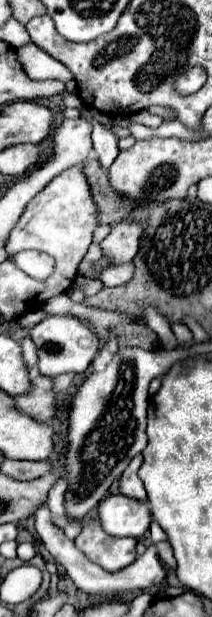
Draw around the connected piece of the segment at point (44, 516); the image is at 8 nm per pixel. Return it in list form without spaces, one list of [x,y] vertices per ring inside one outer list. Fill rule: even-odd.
[[[40,504],[36,510],[34,510],[34,520],[36,520],[36,532],[40,536],[40,540],[44,542],[44,546],[48,548],[48,552],[54,556],[54,560],[66,570],[66,574],[72,578],[72,582],[76,584],[78,590],[86,592],[88,596],[98,596],[98,598],[118,598],[118,596],[124,596],[128,592],[134,592],[134,590],[146,590],[146,588],[152,588],[156,584],[160,584],[166,576],[166,570],[156,554],[156,548],[154,544],[146,548],[146,552],[142,556],[138,556],[130,566],[122,568],[122,570],[116,570],[116,572],[106,572],[102,570],[100,566],[92,564],[76,546],[72,540],[68,540],[64,536],[64,532],[52,522],[52,512],[46,504]]]

